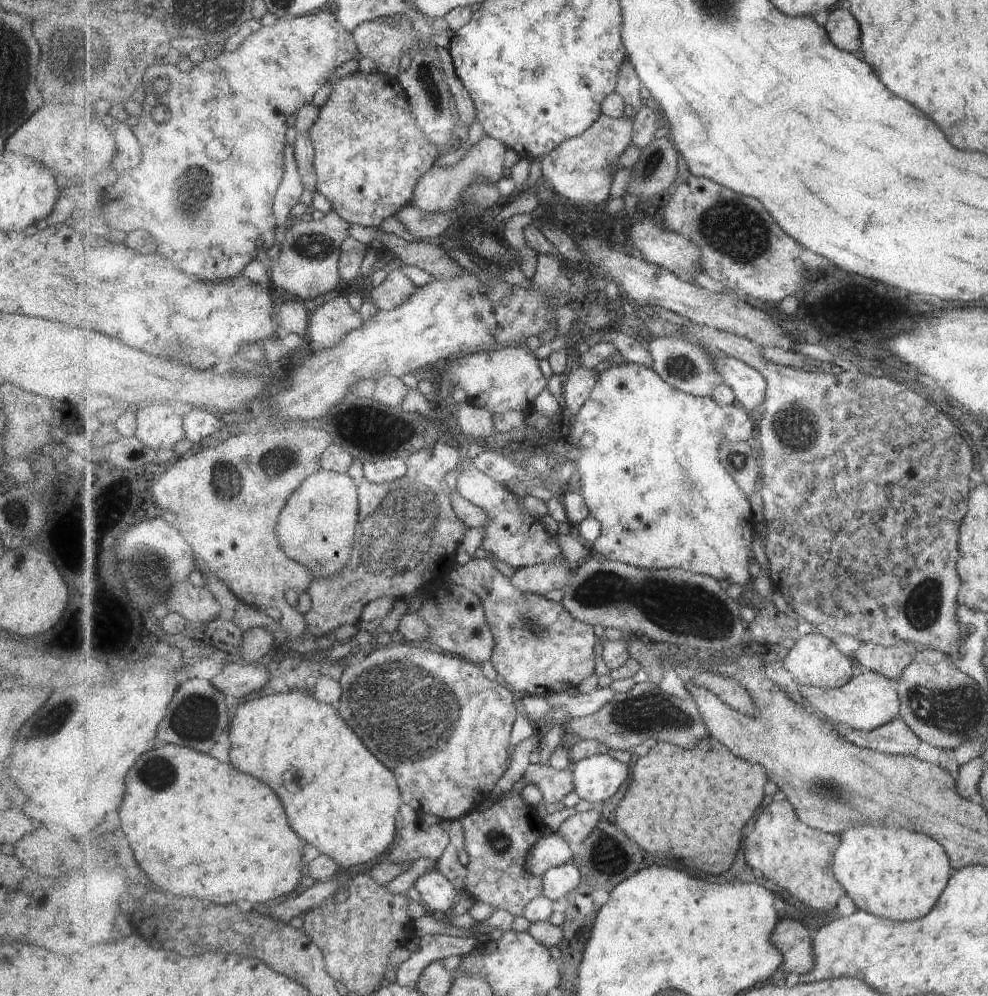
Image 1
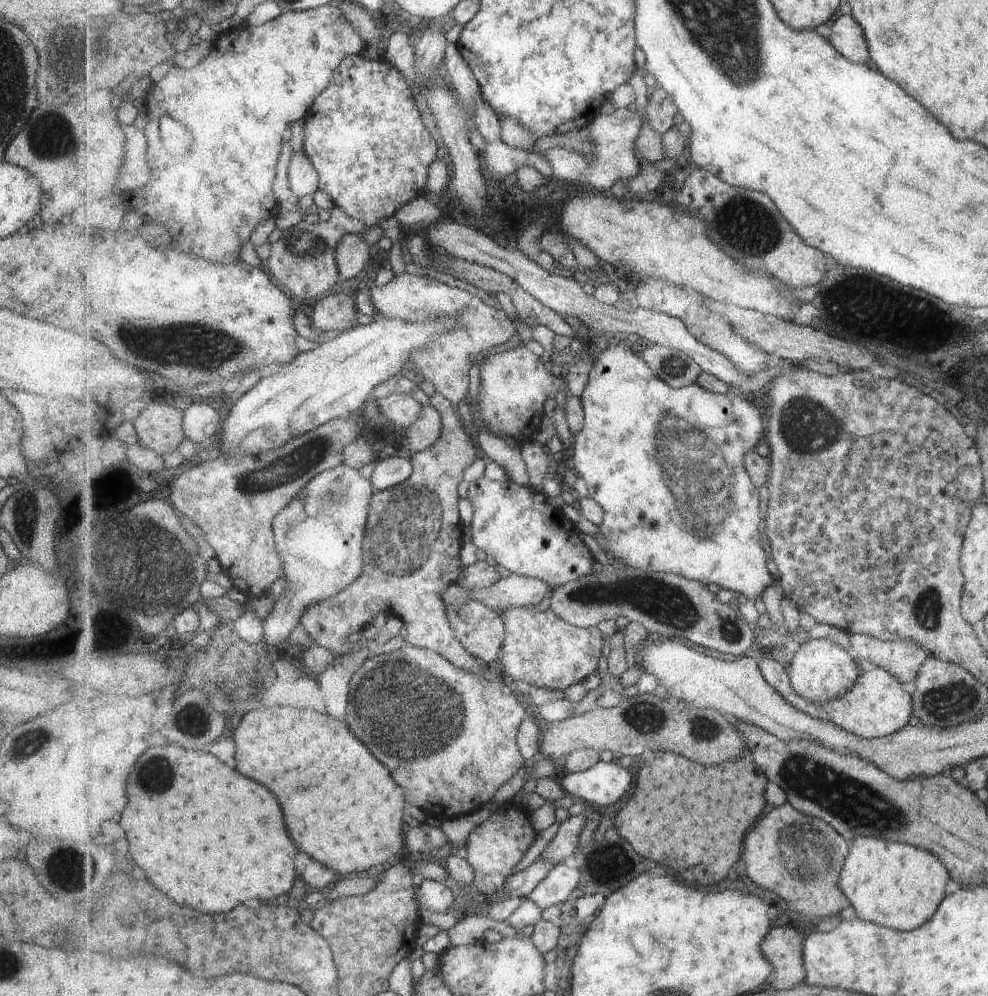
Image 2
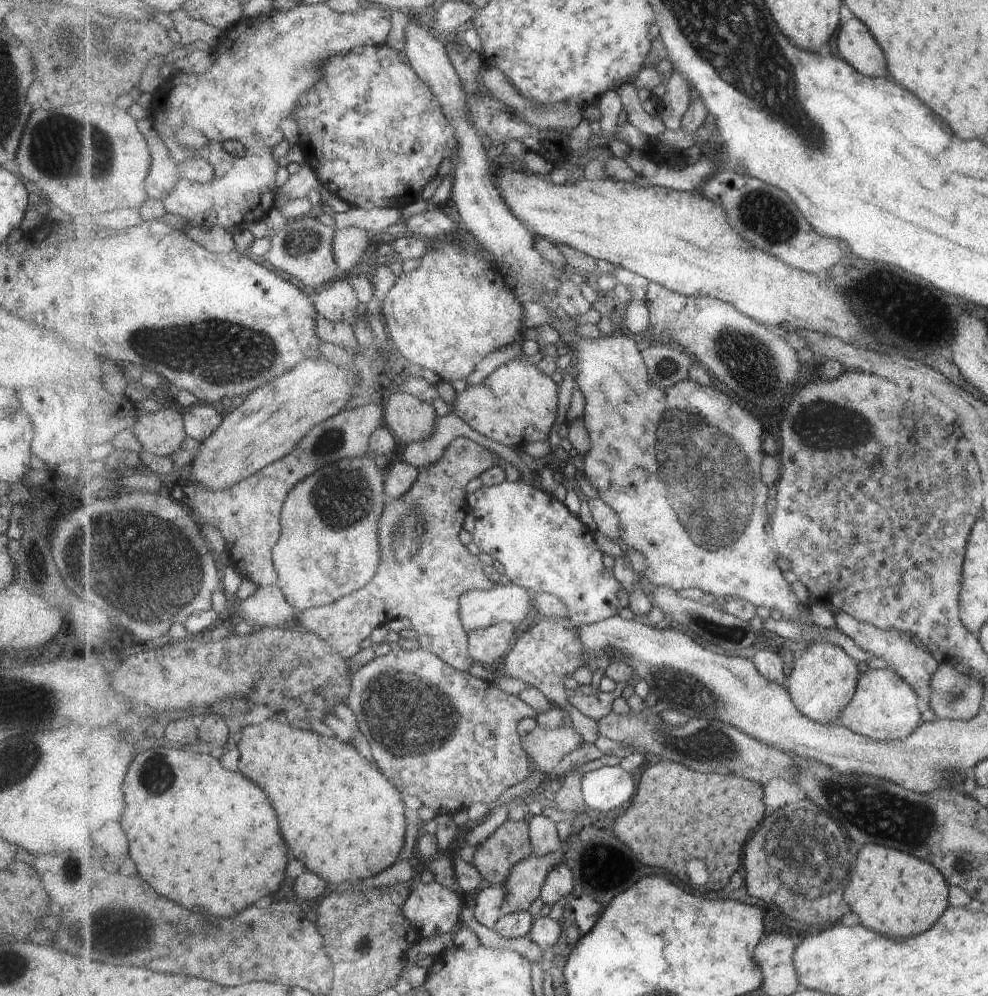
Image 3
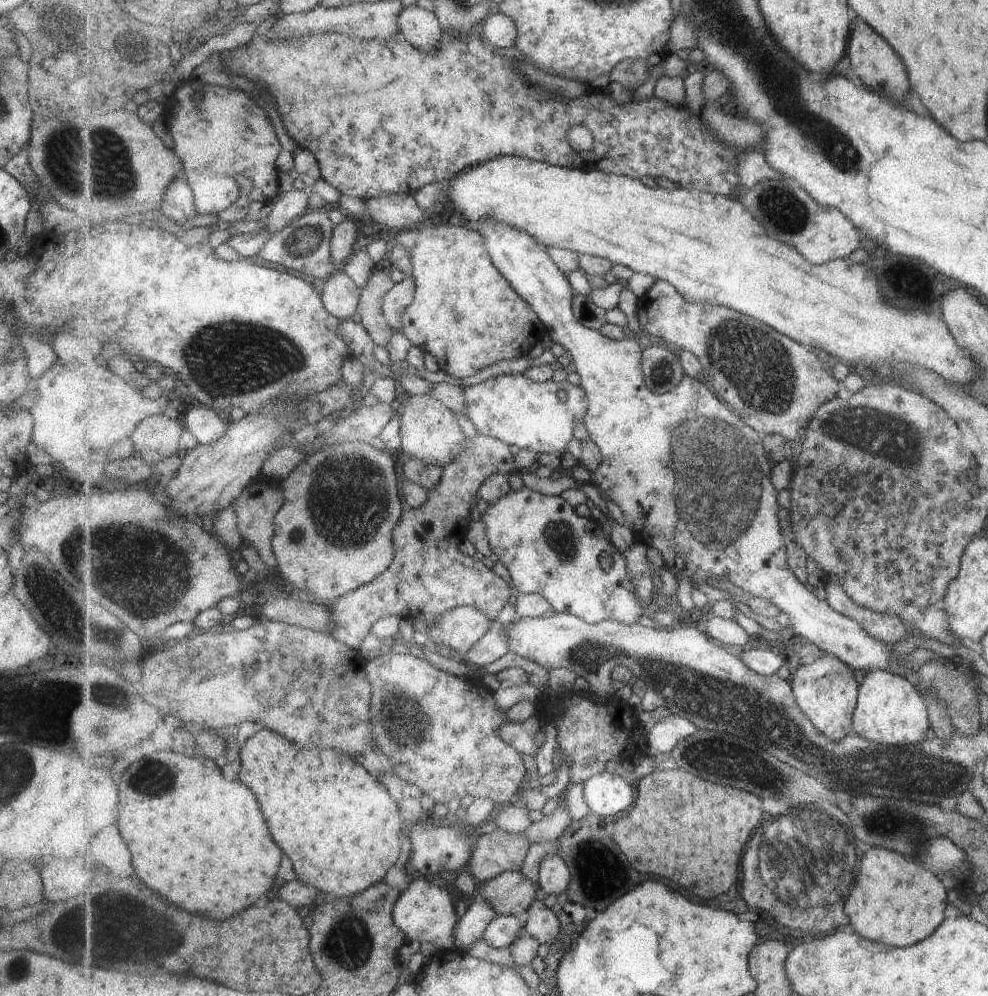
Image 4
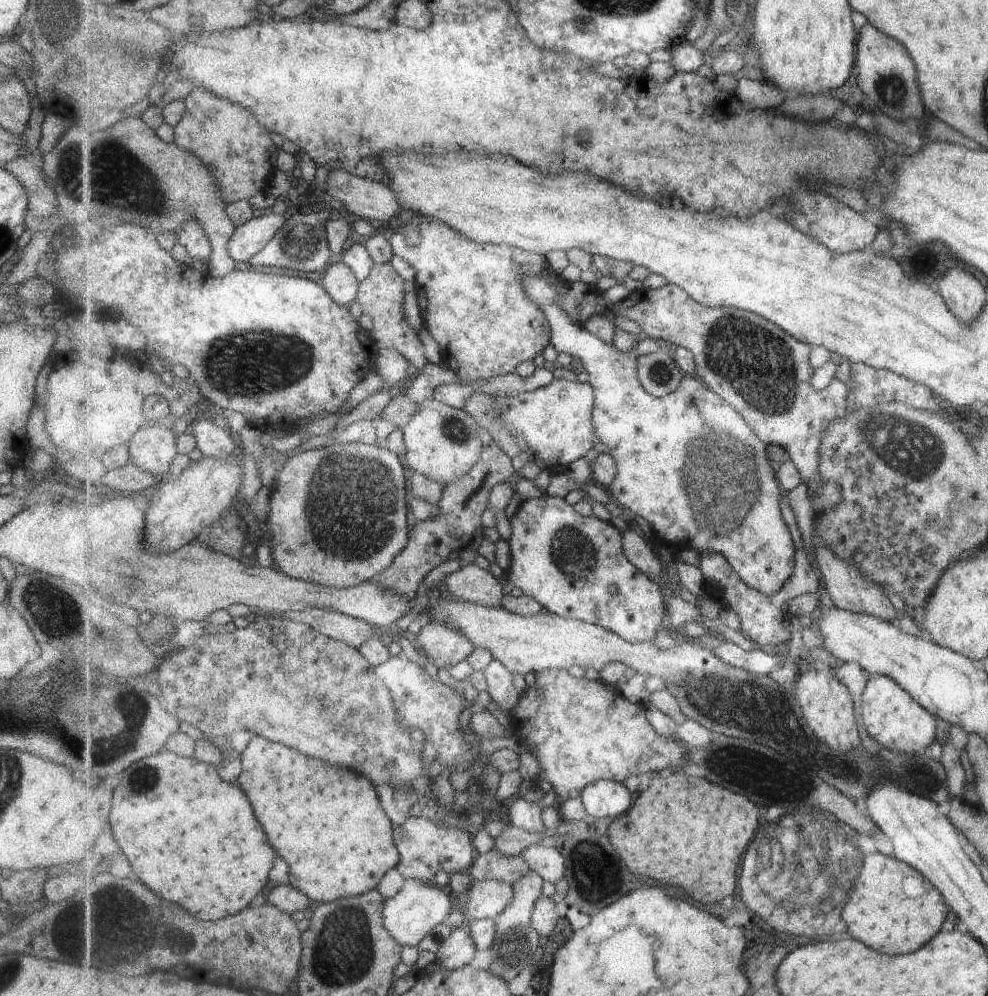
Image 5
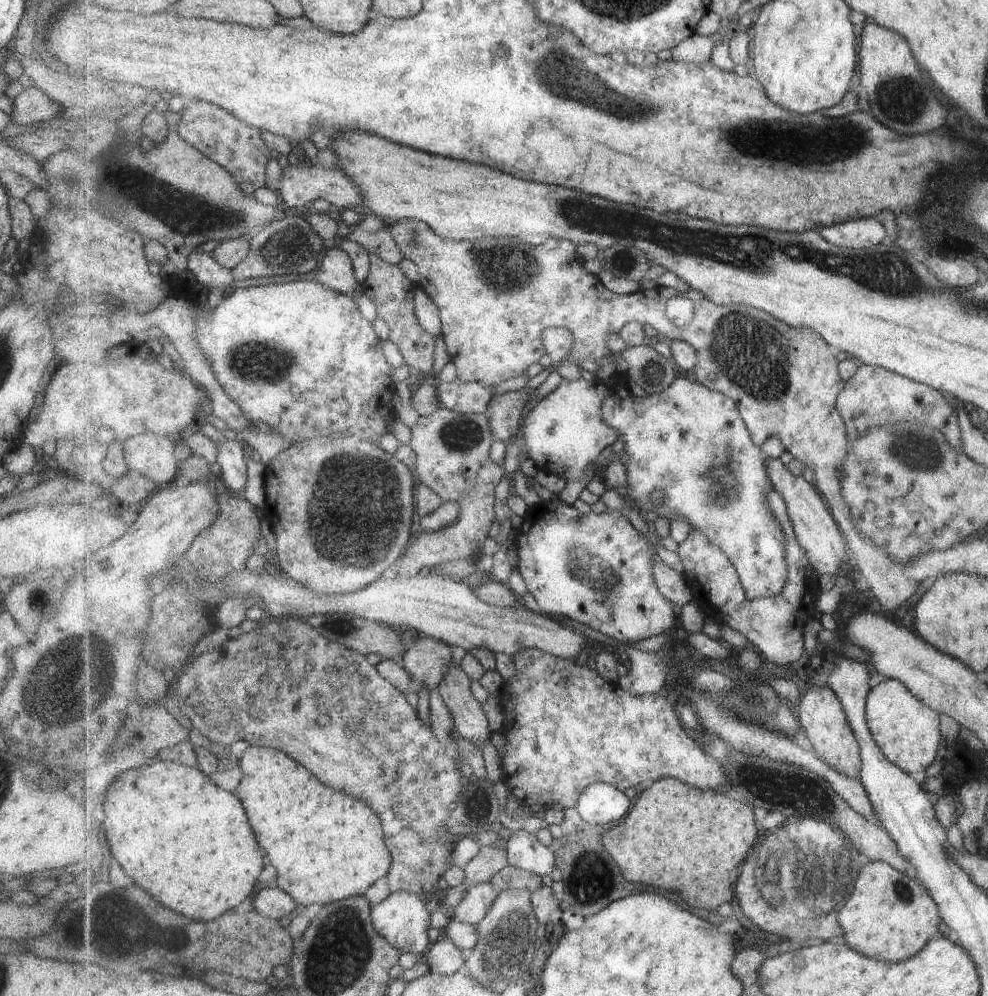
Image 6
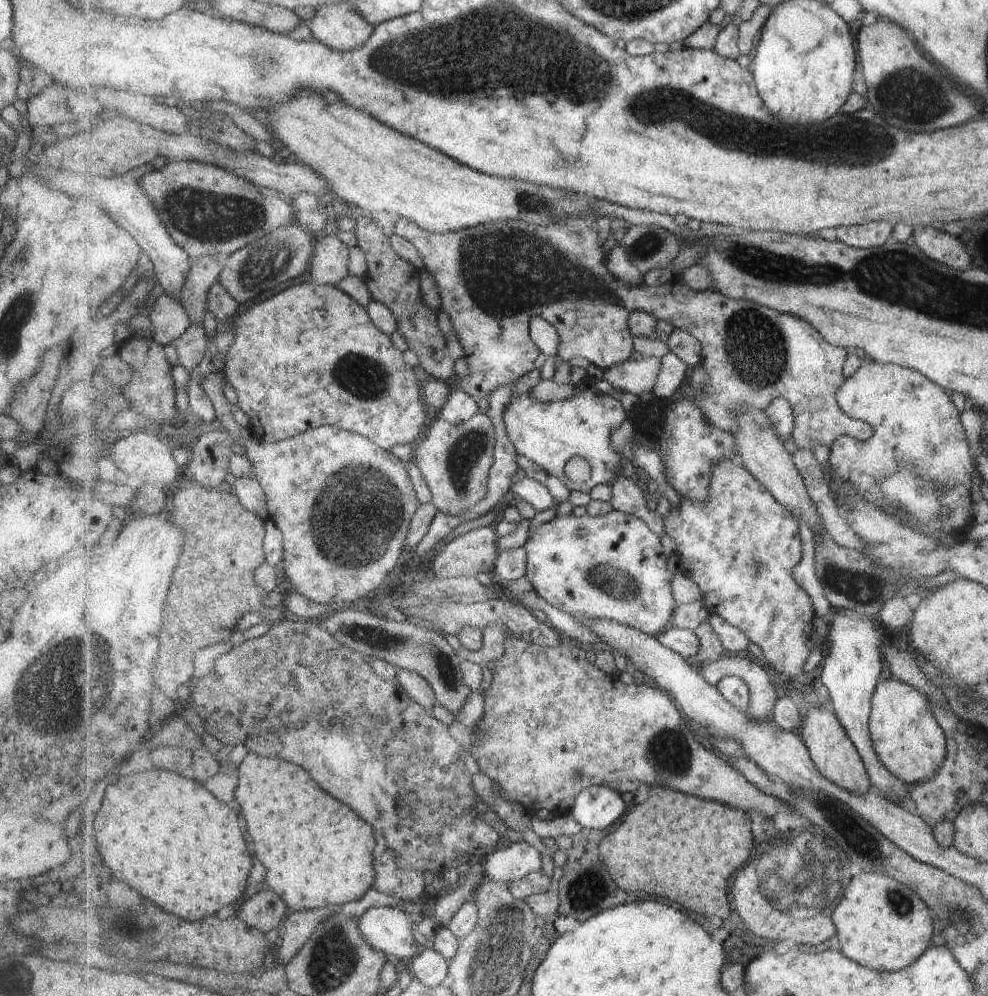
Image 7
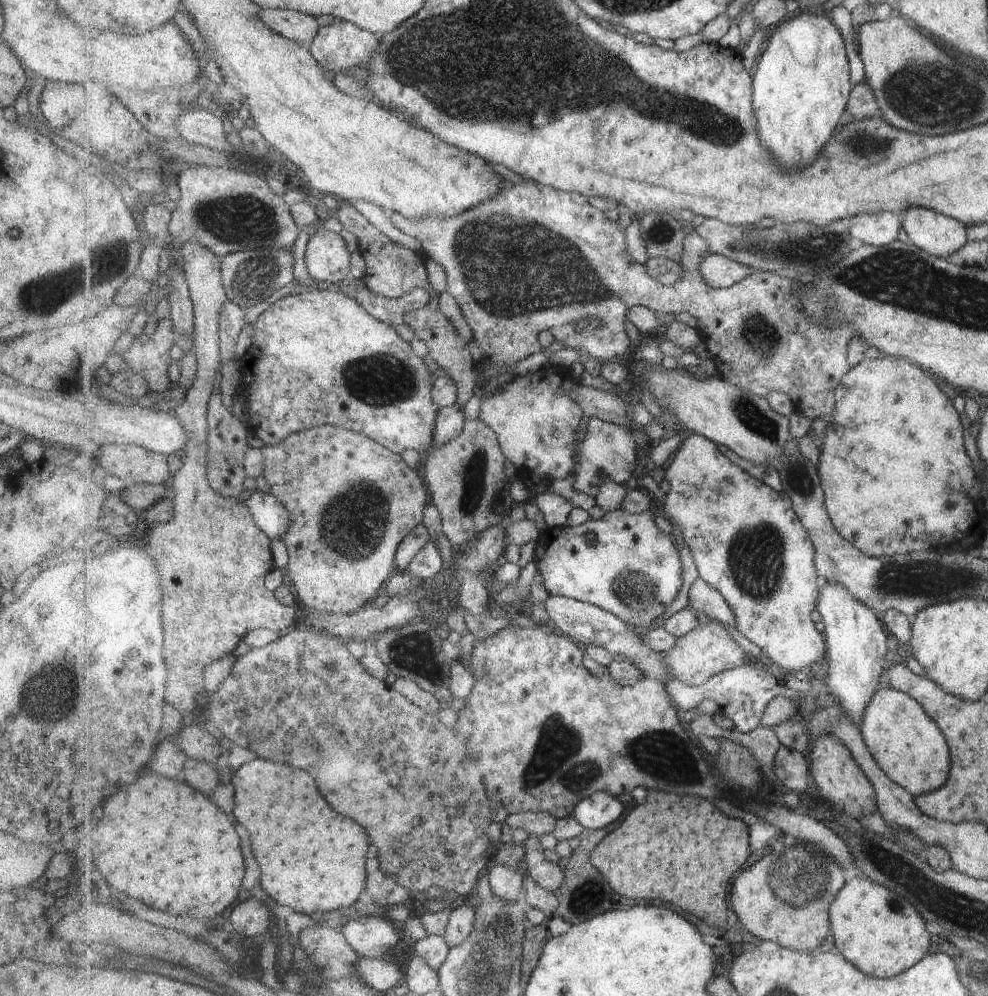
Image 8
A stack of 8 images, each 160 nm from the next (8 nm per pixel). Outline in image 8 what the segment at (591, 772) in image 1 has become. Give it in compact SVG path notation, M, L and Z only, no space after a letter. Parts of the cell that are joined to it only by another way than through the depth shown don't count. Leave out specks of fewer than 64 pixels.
M597 791L584 798L573 816L586 828L597 830L617 822L625 812L625 806L611 793Z

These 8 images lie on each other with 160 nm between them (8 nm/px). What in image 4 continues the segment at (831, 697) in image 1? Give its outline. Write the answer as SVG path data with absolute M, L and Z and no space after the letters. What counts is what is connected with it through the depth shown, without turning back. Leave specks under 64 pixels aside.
M871 671L860 686L853 732L885 746L919 744L929 728L923 700L905 678L887 671Z

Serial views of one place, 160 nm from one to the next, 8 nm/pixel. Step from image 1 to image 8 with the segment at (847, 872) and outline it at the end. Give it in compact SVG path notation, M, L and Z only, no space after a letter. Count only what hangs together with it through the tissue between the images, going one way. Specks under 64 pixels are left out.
M867 877L855 878L837 893L837 900L832 902L831 920L833 920L833 936L839 952L861 972L873 976L873 978L891 978L913 964L923 959L927 946L929 946L929 934L923 926L923 920L915 912L912 904L899 894L891 892L880 884L874 883Z

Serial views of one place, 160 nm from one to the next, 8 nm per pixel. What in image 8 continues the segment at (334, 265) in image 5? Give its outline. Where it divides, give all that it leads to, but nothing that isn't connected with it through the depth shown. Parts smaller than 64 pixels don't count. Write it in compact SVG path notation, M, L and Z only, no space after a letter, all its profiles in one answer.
M322 226L312 229L311 237L307 243L304 260L309 276L318 282L339 283L351 278L352 252L347 250L347 244L340 235L325 230Z

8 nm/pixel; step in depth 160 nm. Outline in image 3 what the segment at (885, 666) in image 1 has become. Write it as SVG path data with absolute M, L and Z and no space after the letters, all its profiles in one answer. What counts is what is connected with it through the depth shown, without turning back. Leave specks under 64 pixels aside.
M836 614L833 616L836 626L845 633L861 650L871 652L875 660L881 658L887 667L897 673L916 691L917 696L921 697L924 707L928 712L927 704L929 704L929 696L932 695L932 676L936 671L938 663L933 660L931 654L919 646L908 633L897 632L897 630L881 630L873 628L873 624L863 624L863 622L855 620L849 614Z

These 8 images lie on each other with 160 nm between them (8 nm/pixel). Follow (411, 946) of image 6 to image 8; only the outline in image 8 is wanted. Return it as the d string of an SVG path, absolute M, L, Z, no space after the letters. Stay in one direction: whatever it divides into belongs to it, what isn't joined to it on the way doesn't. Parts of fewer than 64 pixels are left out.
M361 916L341 927L353 950L365 959L381 959L401 940L400 926L385 916Z

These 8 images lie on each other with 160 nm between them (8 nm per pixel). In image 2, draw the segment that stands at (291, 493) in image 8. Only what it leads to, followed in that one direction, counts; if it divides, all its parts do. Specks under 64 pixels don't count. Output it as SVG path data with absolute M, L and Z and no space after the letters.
M345 463L313 478L303 488L301 496L297 496L297 500L293 500L293 504L289 504L289 508L277 516L276 547L284 560L284 576L288 586L287 592L275 601L272 613L264 620L262 644L270 649L278 649L281 644L287 643L309 607L339 594L360 579L363 574L365 528L376 491L370 478L365 478L359 469Z

